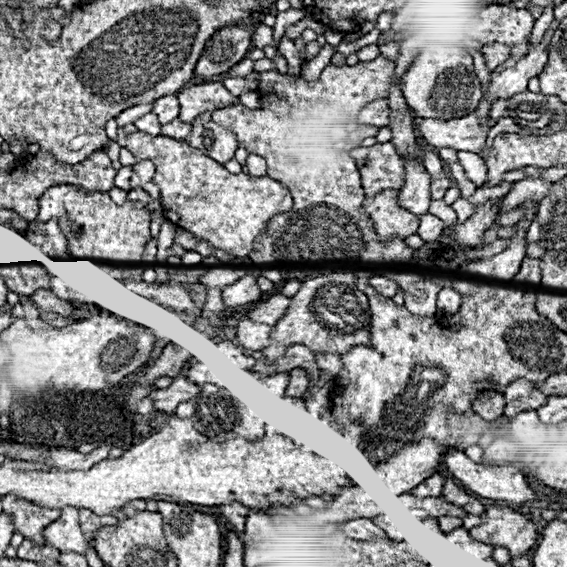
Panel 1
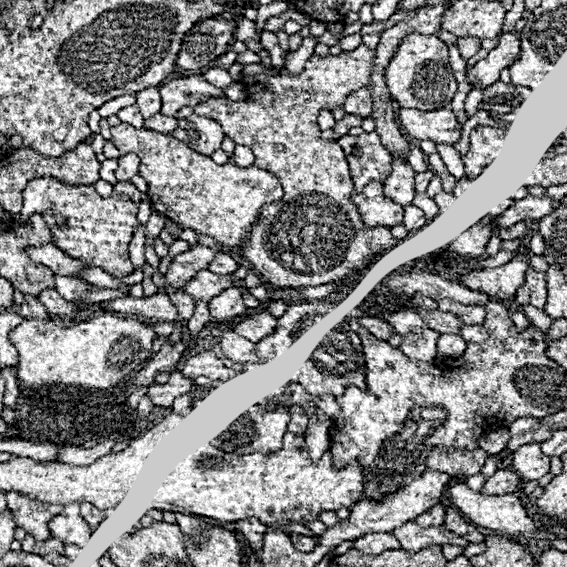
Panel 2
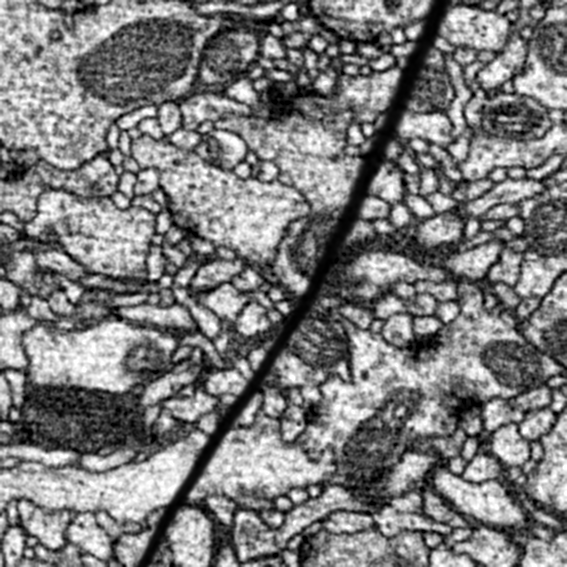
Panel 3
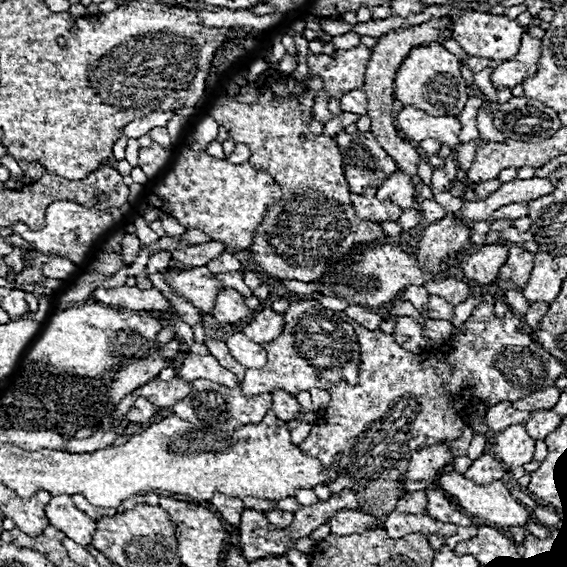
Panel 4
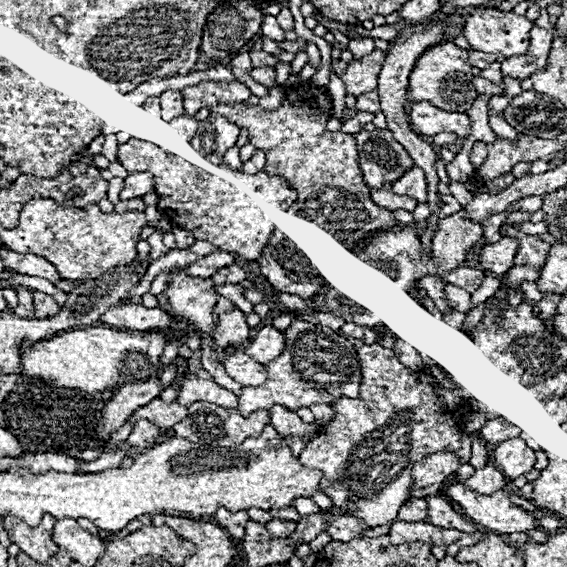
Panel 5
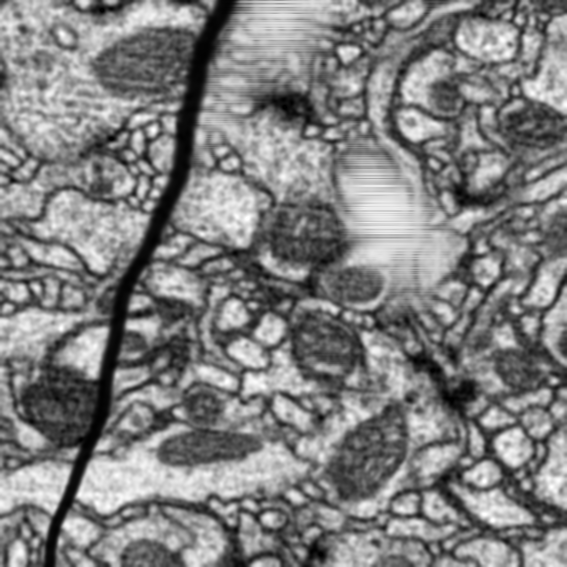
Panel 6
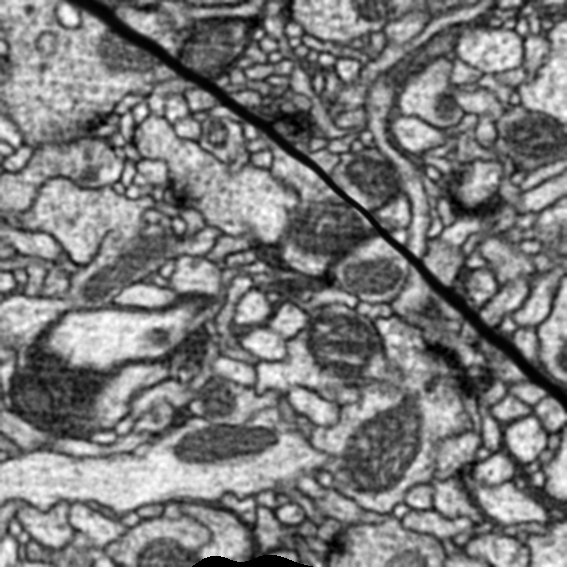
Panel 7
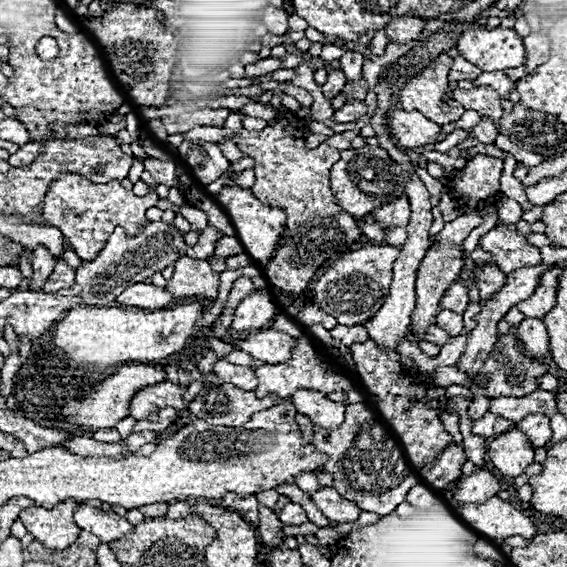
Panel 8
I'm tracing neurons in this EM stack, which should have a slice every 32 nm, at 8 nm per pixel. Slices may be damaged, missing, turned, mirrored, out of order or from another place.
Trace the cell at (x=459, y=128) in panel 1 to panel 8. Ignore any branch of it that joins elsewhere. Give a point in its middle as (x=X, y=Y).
(x=412, y=130)

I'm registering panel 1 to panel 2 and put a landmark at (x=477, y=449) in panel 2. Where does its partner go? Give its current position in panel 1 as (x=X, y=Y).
(x=474, y=415)

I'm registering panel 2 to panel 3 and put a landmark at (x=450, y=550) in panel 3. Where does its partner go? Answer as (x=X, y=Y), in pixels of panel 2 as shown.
(x=467, y=564)

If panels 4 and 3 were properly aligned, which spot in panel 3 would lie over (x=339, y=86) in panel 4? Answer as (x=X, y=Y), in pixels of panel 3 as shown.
(x=373, y=107)

